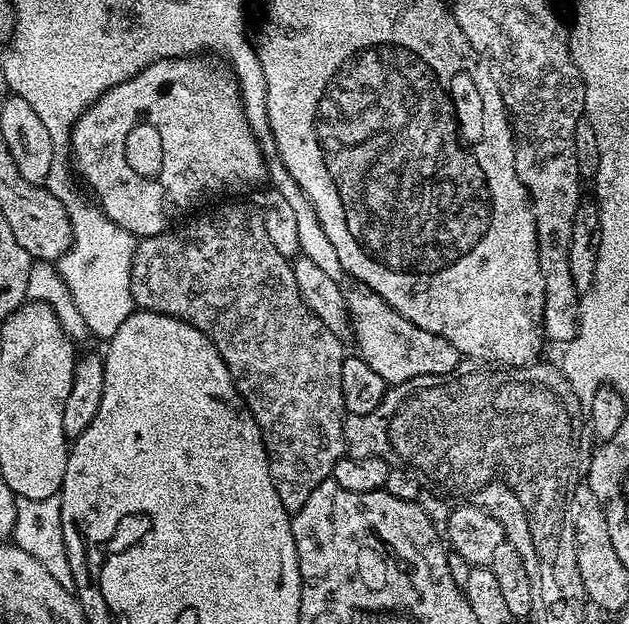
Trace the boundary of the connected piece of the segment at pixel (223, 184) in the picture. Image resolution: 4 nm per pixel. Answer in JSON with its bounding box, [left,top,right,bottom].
[70,58,267,239]

